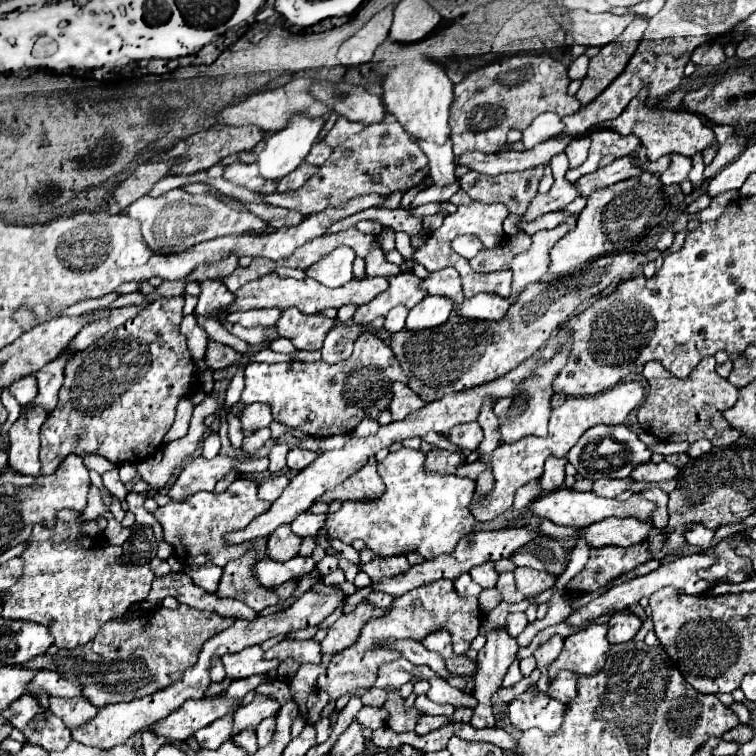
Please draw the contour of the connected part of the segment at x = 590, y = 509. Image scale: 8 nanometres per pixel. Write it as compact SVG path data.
M559 488L557 492L549 492L549 494L541 496L539 500L535 500L533 506L529 508L529 512L521 520L517 520L513 526L525 526L531 520L531 516L545 516L547 520L551 520L551 522L555 522L559 526L575 526L575 528L583 528L583 526L589 526L589 524L593 524L597 520L605 520L605 518L611 518L611 516L615 516L615 518L633 516L637 520L645 522L645 520L649 520L653 516L655 508L657 506L653 502L641 498L639 494L633 494L629 500L619 502L619 500L599 498L593 492L573 492L569 488Z

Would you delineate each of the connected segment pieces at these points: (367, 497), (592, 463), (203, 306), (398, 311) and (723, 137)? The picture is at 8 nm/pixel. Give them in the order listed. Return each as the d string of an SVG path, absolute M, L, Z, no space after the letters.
M369 460L365 464L365 468L361 468L357 474L349 476L347 480L343 480L337 488L325 492L319 500L323 502L373 502L377 500L377 496L381 496L385 492L385 484L377 472L377 460Z
M593 426L589 428L577 444L569 450L567 460L577 468L577 472L583 478L599 480L601 476L613 476L613 478L629 478L631 472L651 460L651 448L627 426Z
M205 280L201 282L199 304L195 308L197 316L213 316L219 318L221 308L229 308L235 302L235 296L221 284L221 280Z
M397 306L397 308L393 308L387 316L385 316L385 324L383 324L383 328L387 330L387 332L391 332L391 334L395 334L395 332L401 332L403 328L405 328L405 318L407 318L407 308L401 308L401 306Z
M705 117L702 118L703 122L705 122L707 126L711 126L717 138L718 144L724 143L730 136L735 133L735 129L732 126L713 124L710 123Z

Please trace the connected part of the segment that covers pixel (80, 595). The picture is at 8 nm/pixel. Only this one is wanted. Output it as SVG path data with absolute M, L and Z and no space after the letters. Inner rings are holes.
M61 512L51 530L37 524L27 540L27 550L21 554L25 560L21 578L15 586L1 592L3 618L23 618L45 624L53 636L53 644L69 650L87 644L105 622L123 616L131 604L145 600L155 578L149 566L129 568L117 564L121 548L111 546L103 536L83 536L79 524L79 516L71 512ZM65 532L77 532L77 550L71 548L71 540Z

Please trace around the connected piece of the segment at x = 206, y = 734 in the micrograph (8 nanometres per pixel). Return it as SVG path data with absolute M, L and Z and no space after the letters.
M223 716L221 720L215 720L213 724L201 728L195 732L195 740L199 742L201 748L209 748L215 750L217 746L221 746L223 742L229 740L229 728L231 728L233 716Z

